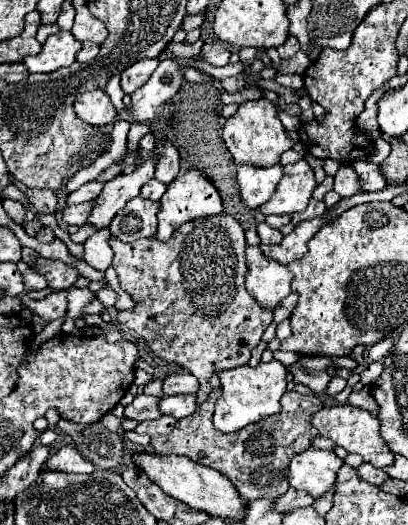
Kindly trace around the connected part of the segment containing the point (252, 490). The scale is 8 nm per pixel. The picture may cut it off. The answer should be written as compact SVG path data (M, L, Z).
M212 391L210 399L198 405L192 415L176 421L176 427L174 431L170 431L170 435L152 437L152 451L156 455L184 455L200 465L220 471L234 483L240 497L246 501L274 501L282 497L288 491L290 459L296 453L310 449L312 439L318 435L318 431L312 427L312 415L324 407L322 399L316 395L286 391L286 395L282 397L282 411L278 411L278 415L260 419L258 423L250 423L242 431L234 433L222 433L214 427L212 413L215 399L218 399L218 393Z

